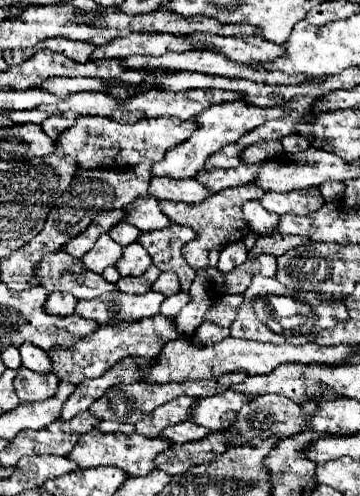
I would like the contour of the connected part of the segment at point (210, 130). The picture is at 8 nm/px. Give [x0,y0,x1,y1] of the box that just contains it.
[152,95,316,179]

